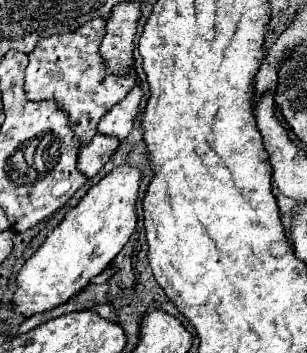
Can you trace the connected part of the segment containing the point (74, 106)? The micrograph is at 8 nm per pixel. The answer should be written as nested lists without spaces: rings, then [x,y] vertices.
[[[94,18],[74,32],[40,38],[28,54],[24,92],[28,100],[56,100],[70,114],[70,128],[80,142],[92,140],[98,132],[96,122],[108,108],[118,104],[136,84],[130,74],[108,72],[100,56],[100,42],[106,34],[106,20]]]

